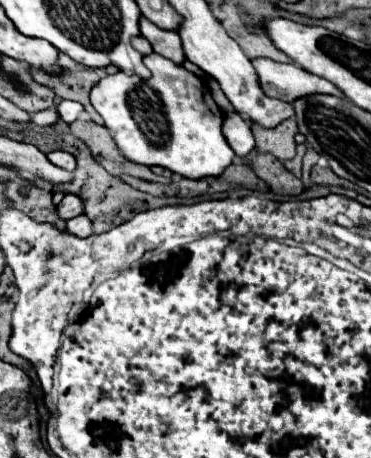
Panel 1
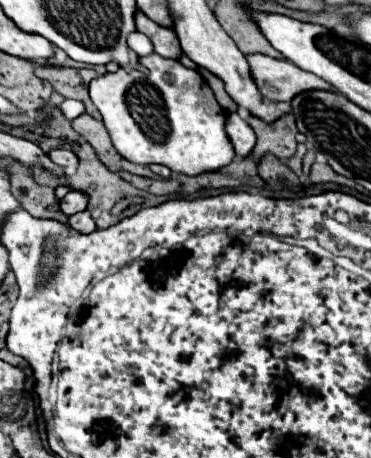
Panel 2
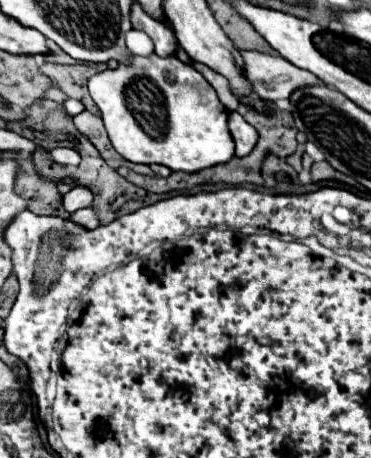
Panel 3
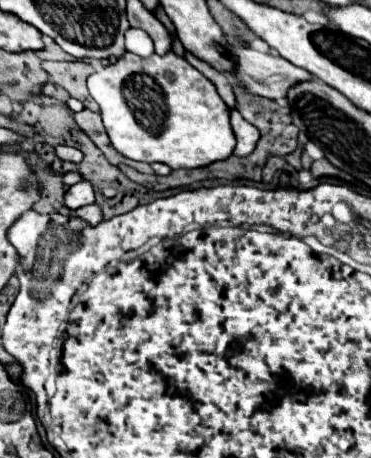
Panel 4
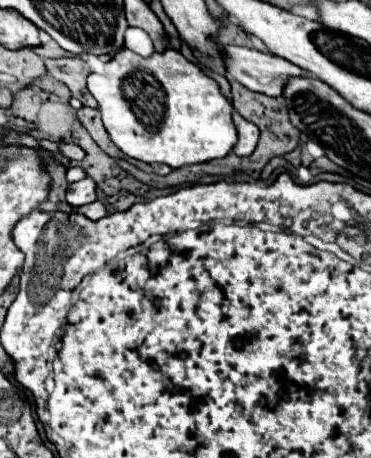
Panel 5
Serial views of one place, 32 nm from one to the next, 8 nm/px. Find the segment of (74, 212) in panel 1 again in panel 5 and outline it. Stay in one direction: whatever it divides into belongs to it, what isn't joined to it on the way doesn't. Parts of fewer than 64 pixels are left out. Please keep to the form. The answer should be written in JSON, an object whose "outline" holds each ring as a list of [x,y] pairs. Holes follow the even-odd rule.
{"outline":[[[86,176],[86,178],[70,184],[66,200],[72,206],[84,206],[84,204],[96,200],[96,182],[90,176]]]}

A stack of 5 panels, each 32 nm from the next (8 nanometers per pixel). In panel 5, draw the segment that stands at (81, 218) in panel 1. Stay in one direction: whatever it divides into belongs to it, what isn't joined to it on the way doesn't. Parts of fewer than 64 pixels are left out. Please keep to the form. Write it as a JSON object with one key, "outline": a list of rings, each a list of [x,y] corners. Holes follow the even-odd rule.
{"outline":[[[94,200],[92,204],[86,204],[86,206],[82,206],[82,208],[76,208],[78,212],[82,212],[84,216],[88,216],[90,220],[100,220],[102,216],[106,216],[106,212],[108,212],[108,208],[100,202],[100,200]]]}

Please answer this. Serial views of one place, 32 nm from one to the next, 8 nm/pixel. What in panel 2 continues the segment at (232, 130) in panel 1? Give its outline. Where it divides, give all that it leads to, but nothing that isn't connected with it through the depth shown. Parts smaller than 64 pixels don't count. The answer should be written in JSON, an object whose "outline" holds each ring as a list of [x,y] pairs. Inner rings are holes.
{"outline":[[[238,112],[227,115],[226,132],[230,136],[230,142],[234,144],[238,158],[244,158],[252,152],[252,148],[256,144],[256,134],[254,134],[252,126],[246,120],[242,120]]]}

